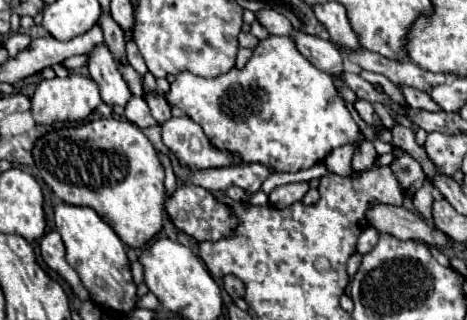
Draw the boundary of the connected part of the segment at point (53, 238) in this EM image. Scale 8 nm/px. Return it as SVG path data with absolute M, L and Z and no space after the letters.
M56 230L48 232L48 234L42 238L42 242L40 242L40 254L42 254L44 264L46 264L50 270L54 270L58 276L62 276L62 278L70 284L70 288L74 290L74 294L76 294L82 302L90 300L90 294L88 294L88 290L82 286L76 270L74 270L74 268L66 262L66 258L64 258L66 248L64 248L64 242L62 242L62 238L60 238L60 234L58 234Z

